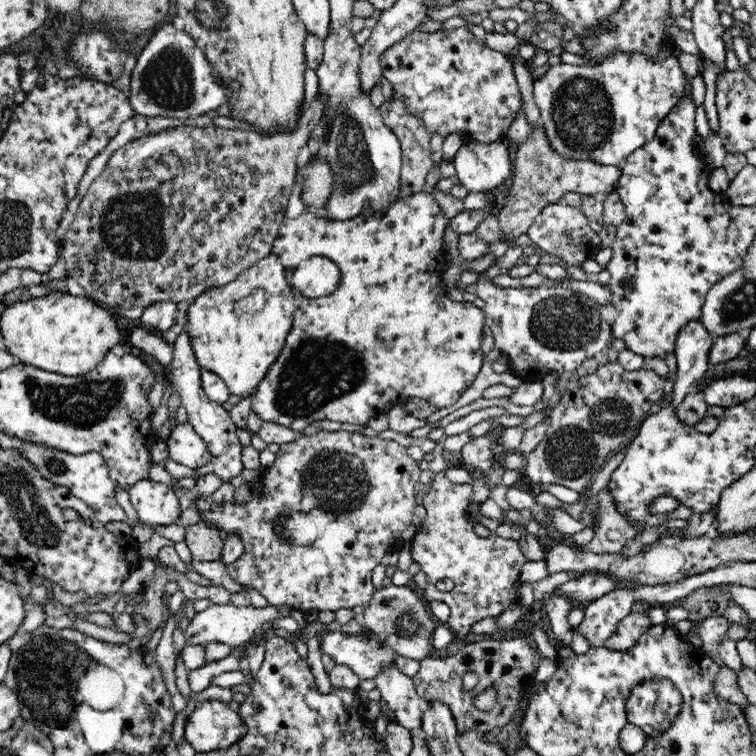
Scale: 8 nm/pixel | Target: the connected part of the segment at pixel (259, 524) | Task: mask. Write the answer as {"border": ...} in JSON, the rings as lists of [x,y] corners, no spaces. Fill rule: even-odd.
{"border":[[[346,430],[341,431],[319,431],[316,434],[298,436],[296,440],[279,444],[273,448],[276,458],[273,465],[264,471],[264,483],[253,486],[250,500],[245,504],[238,503],[235,499],[222,504],[215,504],[209,497],[199,498],[194,502],[199,517],[204,522],[212,522],[218,530],[224,530],[229,534],[237,534],[244,544],[244,554],[227,565],[227,573],[243,586],[255,588],[268,600],[270,605],[288,605],[303,612],[312,610],[331,610],[336,612],[340,608],[362,609],[366,606],[374,594],[372,585],[372,570],[380,564],[386,552],[397,549],[403,544],[402,532],[412,524],[412,514],[416,508],[414,488],[420,478],[420,467],[408,455],[407,448],[394,440],[383,440],[377,436],[368,437],[360,433]]]}

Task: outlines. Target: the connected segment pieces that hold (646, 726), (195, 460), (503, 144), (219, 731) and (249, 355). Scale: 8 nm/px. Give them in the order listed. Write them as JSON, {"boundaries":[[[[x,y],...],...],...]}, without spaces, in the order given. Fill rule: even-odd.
{"boundaries":[[[[668,679],[642,681],[631,688],[625,700],[629,724],[643,730],[648,739],[666,733],[681,706],[680,691]]],[[[176,421],[168,440],[168,456],[174,462],[197,469],[211,462],[211,452],[202,437],[194,430],[190,421]]],[[[504,138],[490,144],[463,144],[452,159],[459,182],[469,191],[482,193],[500,186],[511,174],[508,143]]],[[[208,699],[186,718],[185,739],[196,753],[228,749],[246,736],[247,727],[228,703]]],[[[268,254],[254,266],[246,268],[233,282],[220,288],[210,288],[189,303],[185,330],[189,334],[196,360],[202,369],[218,374],[232,395],[241,398],[252,396],[284,346],[296,310],[294,291],[285,276],[281,259],[276,254]]]]}

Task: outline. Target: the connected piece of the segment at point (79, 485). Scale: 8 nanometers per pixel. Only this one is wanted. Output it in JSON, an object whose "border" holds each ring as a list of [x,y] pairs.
{"border":[[[22,441],[22,448],[16,451],[20,456],[29,460],[46,480],[71,489],[76,498],[80,498],[95,512],[99,521],[104,524],[116,521],[129,522],[126,512],[118,505],[116,497],[114,497],[115,488],[110,476],[111,472],[100,453],[92,451],[74,455],[30,441]]]}

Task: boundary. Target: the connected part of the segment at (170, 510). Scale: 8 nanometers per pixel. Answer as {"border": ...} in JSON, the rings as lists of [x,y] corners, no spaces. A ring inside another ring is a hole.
{"border":[[[142,479],[127,491],[142,523],[153,524],[156,528],[178,523],[181,510],[174,488],[152,479]]]}

